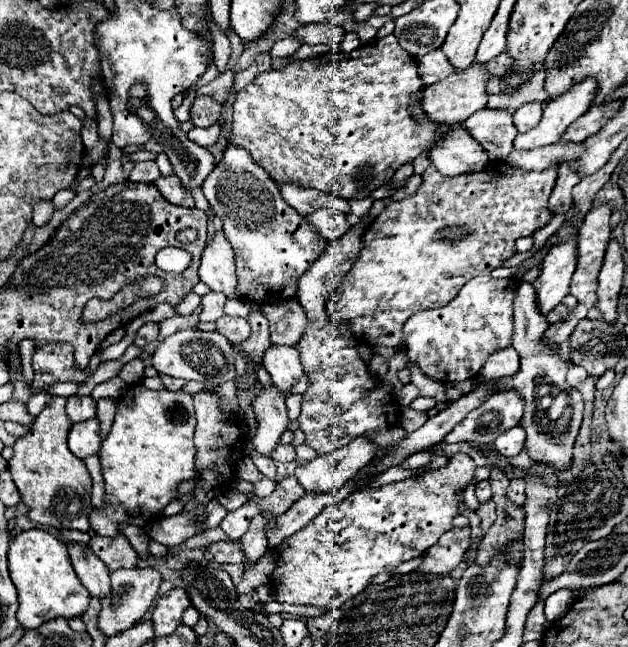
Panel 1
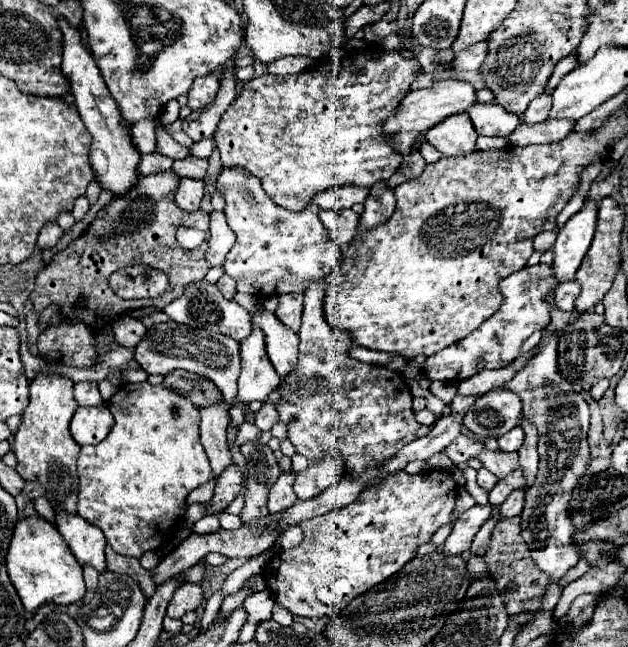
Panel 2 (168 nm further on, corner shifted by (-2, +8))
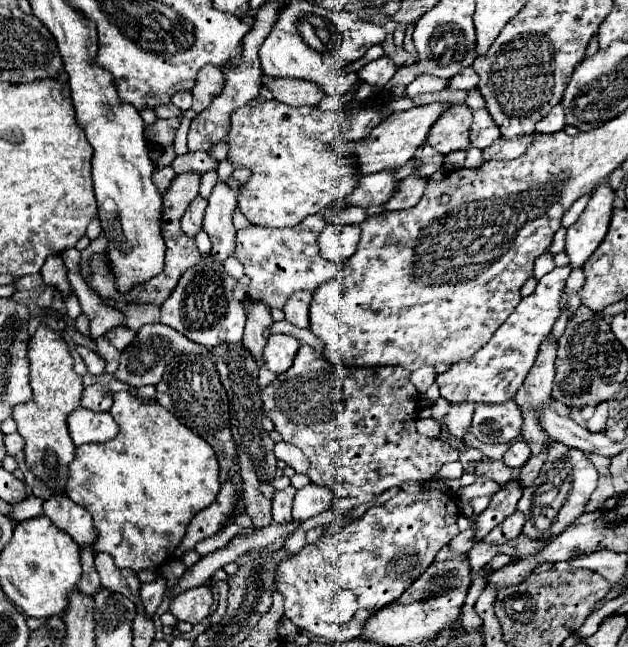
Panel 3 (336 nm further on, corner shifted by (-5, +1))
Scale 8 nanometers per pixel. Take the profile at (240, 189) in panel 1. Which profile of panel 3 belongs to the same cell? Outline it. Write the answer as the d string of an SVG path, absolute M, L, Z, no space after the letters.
M315 213L291 229L265 229L249 225L237 233L235 257L245 267L245 275L251 279L247 295L251 299L261 299L271 307L283 307L289 295L295 291L315 291L321 283L333 279L341 267L321 259L317 251L317 235L325 227L325 219Z

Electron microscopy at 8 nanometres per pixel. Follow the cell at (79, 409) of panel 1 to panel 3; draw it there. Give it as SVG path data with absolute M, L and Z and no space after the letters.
M91 385L83 389L81 405L91 411L109 411L113 405L113 395L103 385Z

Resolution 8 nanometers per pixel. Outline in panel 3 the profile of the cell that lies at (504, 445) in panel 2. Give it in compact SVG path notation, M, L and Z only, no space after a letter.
M517 441L517 443L513 443L513 445L505 451L503 463L505 463L507 467L511 467L511 469L521 469L523 463L525 463L529 457L531 457L531 447L529 447L529 443Z

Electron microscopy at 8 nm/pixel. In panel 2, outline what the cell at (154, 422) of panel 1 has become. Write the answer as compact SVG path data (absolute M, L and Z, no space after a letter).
M150 382L134 384L130 390L132 392L124 400L126 408L122 408L118 402L110 402L110 410L116 420L110 434L100 444L84 446L80 450L78 514L90 524L98 526L118 554L140 558L144 552L156 550L164 542L168 530L178 522L186 508L186 496L194 488L212 480L214 474L206 450L200 444L200 412L192 400L162 384L152 388Z

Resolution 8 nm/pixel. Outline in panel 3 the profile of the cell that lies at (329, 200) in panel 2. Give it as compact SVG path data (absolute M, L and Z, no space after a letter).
M395 169L361 177L361 181L357 183L357 189L347 197L349 203L363 209L387 203L399 185L399 179L395 179L393 173Z

